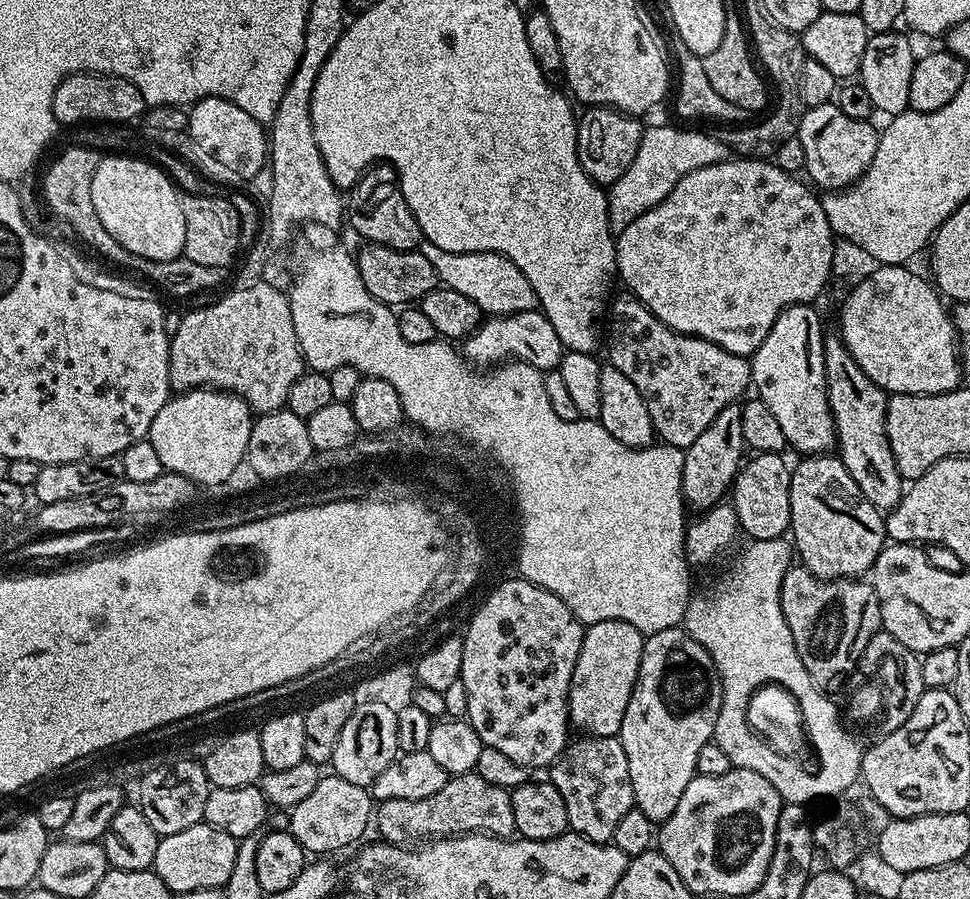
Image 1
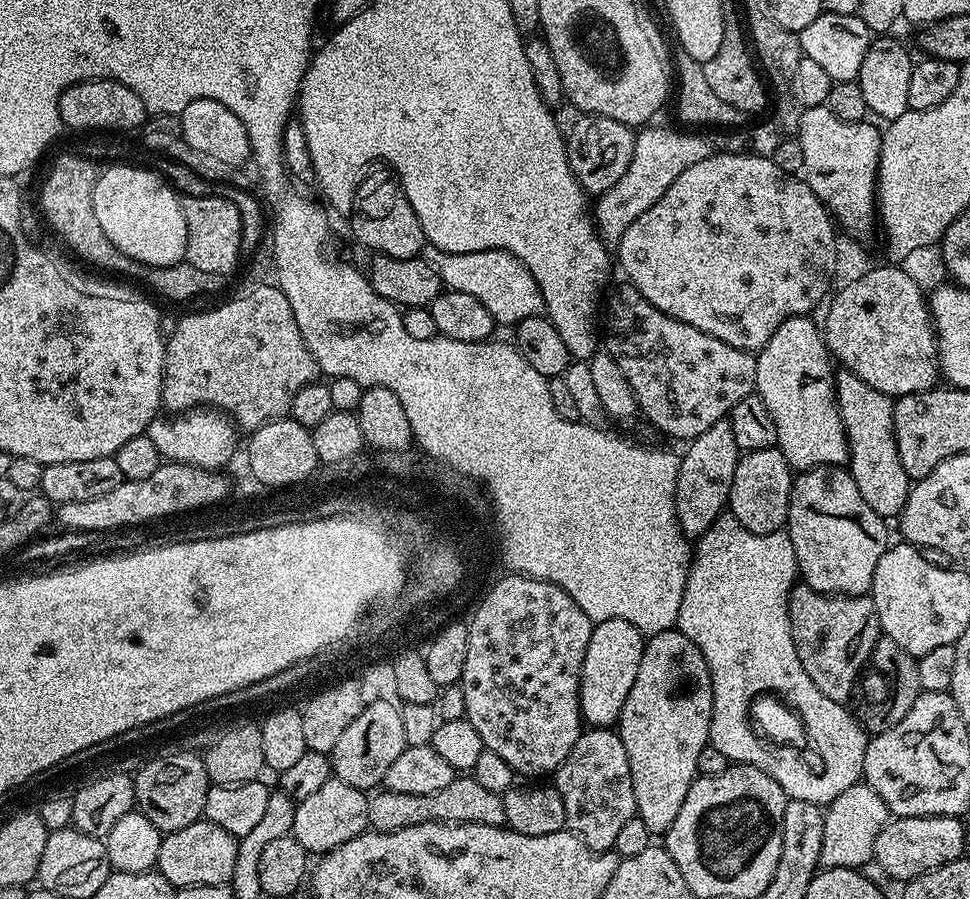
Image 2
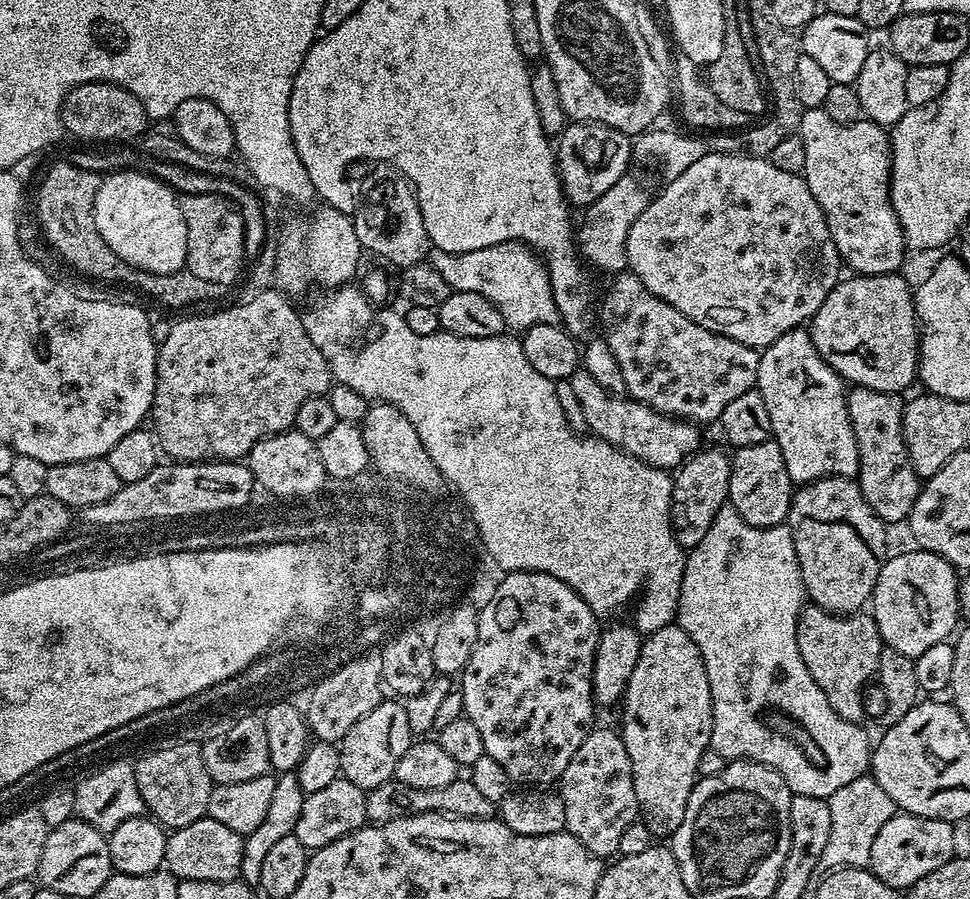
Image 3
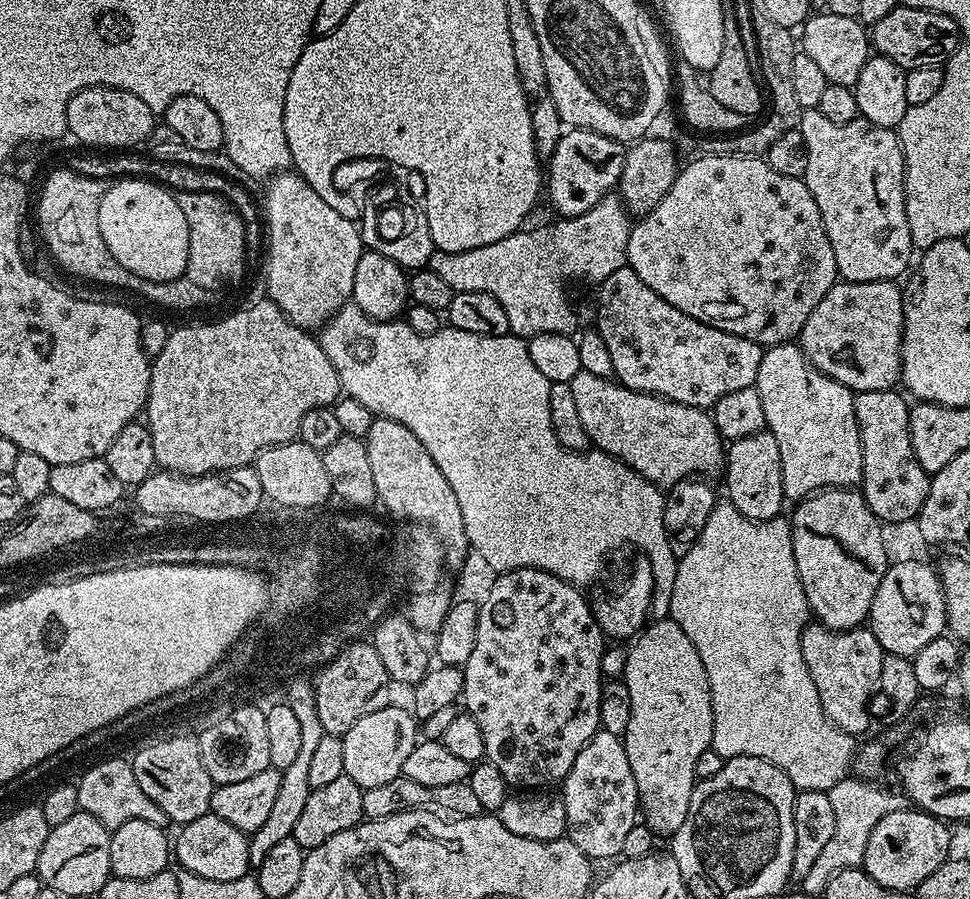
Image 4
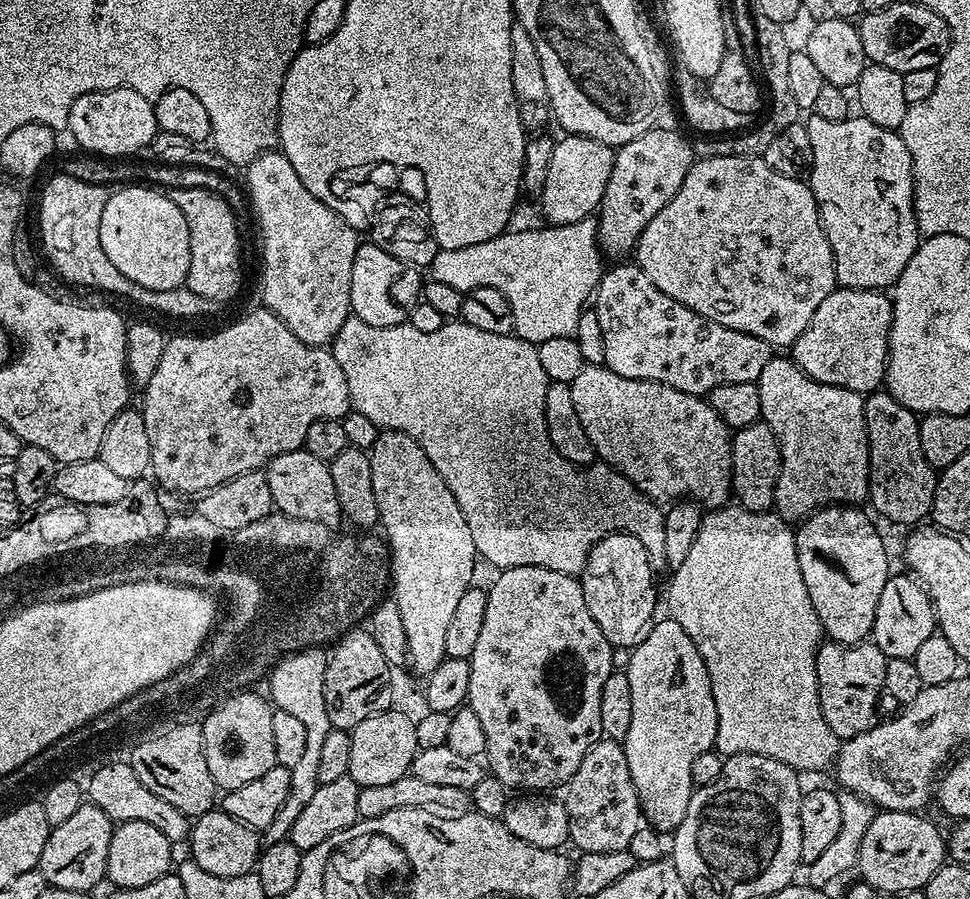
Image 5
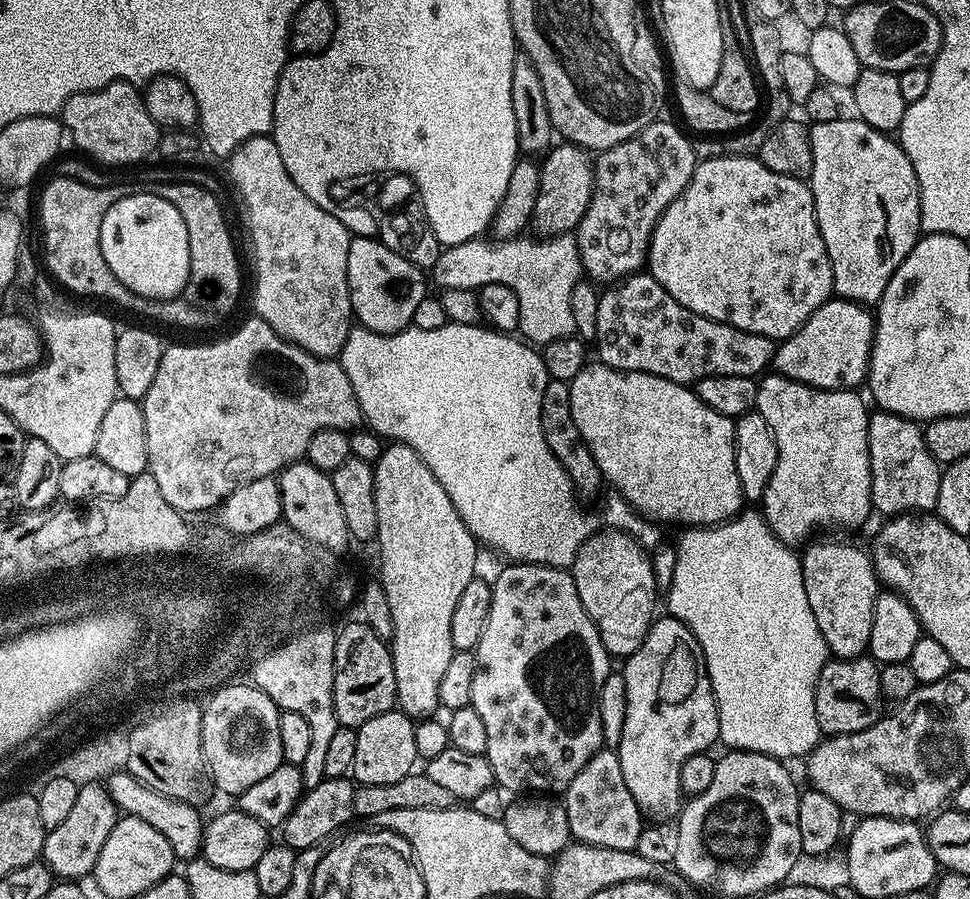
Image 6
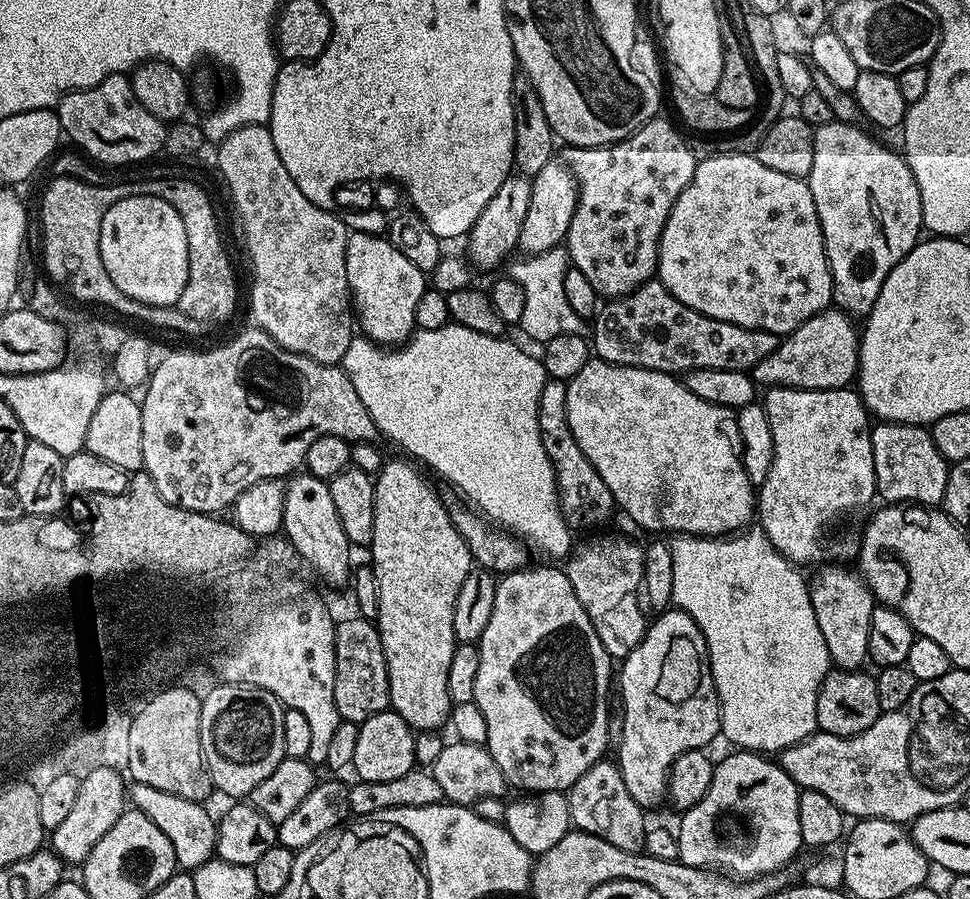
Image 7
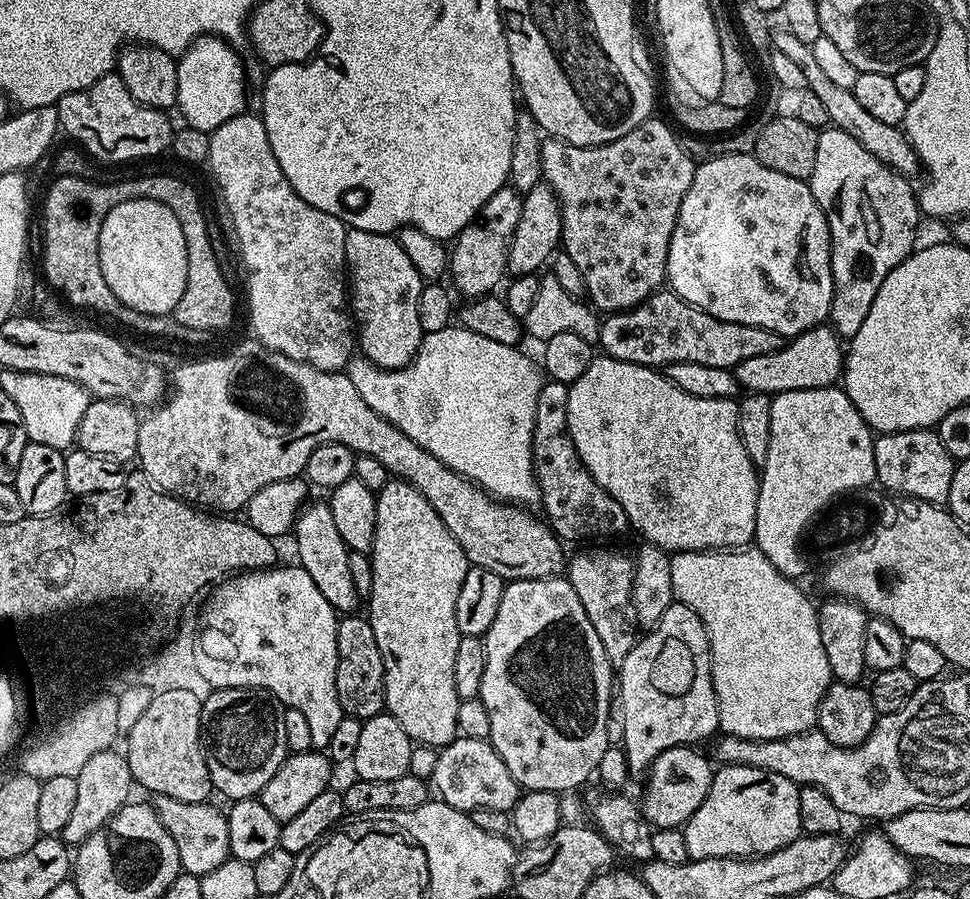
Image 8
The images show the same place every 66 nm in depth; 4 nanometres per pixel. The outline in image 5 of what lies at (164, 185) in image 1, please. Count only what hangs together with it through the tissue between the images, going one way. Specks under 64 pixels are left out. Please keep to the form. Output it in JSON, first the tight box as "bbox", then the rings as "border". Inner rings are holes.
{"bbox":[100,186,190,290],"border":[[[120,186],[109,195],[106,210],[102,210],[100,245],[106,258],[130,282],[138,282],[146,290],[174,290],[187,281],[190,270],[186,218],[174,206],[171,195],[152,186],[136,187],[140,186]]]}

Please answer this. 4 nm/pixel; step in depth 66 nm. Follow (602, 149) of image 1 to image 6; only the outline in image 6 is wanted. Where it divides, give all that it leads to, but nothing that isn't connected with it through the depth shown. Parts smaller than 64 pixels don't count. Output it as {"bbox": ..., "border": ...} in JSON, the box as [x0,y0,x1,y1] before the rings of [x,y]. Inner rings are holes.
{"bbox":[531,143,595,238],"border":[[[557,143],[540,164],[540,193],[534,206],[531,227],[537,228],[540,231],[537,233],[544,238],[575,233],[586,214],[586,206],[590,206],[595,181],[593,157],[577,144]]]}

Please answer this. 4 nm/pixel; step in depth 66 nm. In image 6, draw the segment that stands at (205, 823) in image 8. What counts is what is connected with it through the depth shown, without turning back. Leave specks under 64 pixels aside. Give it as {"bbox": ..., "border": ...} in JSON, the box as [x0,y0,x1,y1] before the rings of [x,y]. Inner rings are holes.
{"bbox":[106,770,205,862],"border":[[[127,770],[109,774],[106,777],[106,787],[110,798],[123,815],[142,818],[142,822],[154,826],[154,830],[158,830],[158,834],[162,834],[162,838],[170,842],[170,850],[174,850],[177,861],[187,862],[201,855],[204,846],[205,821],[200,820],[201,809],[197,805],[170,798],[146,786]]]}

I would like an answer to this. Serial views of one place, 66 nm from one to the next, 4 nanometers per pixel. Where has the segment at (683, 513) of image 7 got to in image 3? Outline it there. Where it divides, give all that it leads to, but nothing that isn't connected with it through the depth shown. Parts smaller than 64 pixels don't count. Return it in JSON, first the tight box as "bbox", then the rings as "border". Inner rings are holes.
{"bbox":[571,371,701,470],"border":[[[576,371],[571,381],[578,406],[582,406],[584,428],[599,440],[610,442],[623,452],[629,452],[634,458],[655,468],[675,470],[701,447],[701,429],[695,423],[663,416],[658,410],[642,402],[602,390],[602,386],[598,386],[598,382],[594,382],[594,378],[590,378],[586,371]]]}

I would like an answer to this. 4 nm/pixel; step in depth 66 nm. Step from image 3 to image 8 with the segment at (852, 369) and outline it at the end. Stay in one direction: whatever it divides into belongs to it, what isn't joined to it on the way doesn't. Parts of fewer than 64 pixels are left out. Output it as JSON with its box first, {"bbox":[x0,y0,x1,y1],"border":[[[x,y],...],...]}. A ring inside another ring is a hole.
{"bbox":[734,326,846,397],"border":[[[821,326],[806,330],[800,336],[791,337],[782,347],[770,354],[758,354],[754,358],[746,358],[746,362],[739,364],[734,371],[736,381],[740,383],[740,387],[745,393],[761,392],[774,397],[780,392],[789,392],[790,390],[814,390],[815,388],[833,387],[841,379],[845,355],[846,348],[841,337],[836,335],[831,326]]]}

